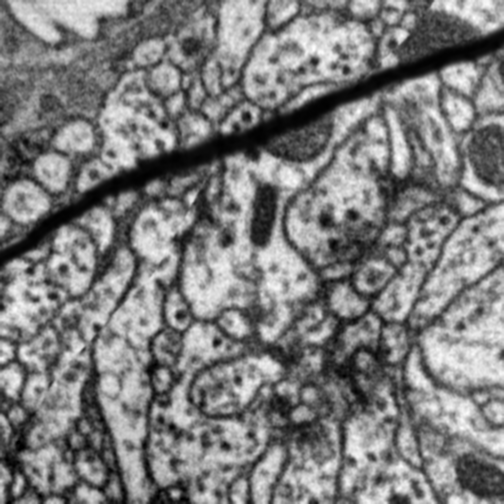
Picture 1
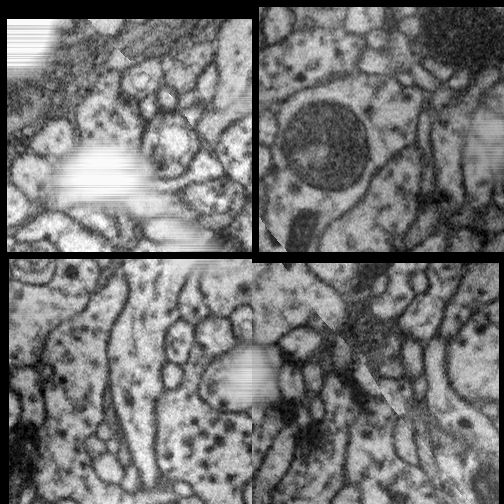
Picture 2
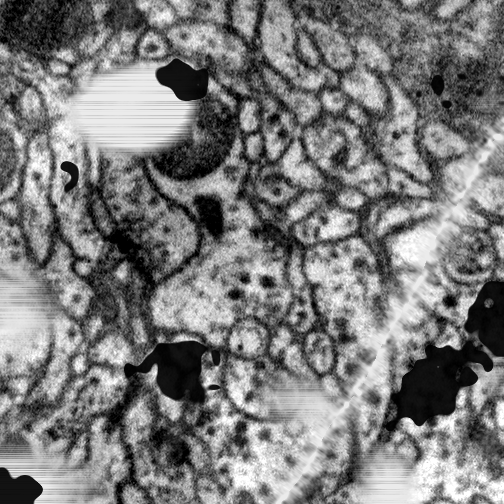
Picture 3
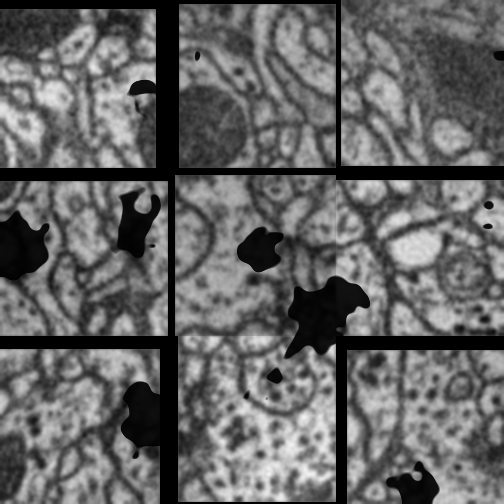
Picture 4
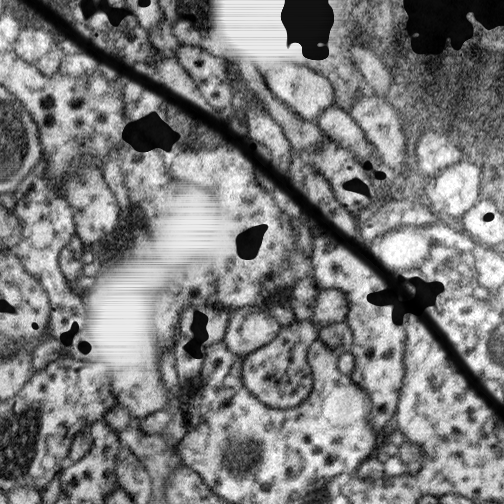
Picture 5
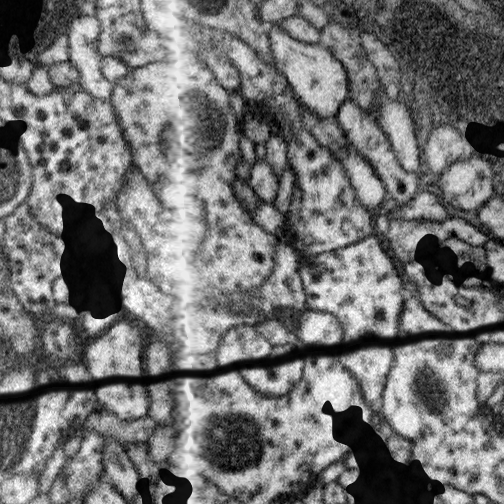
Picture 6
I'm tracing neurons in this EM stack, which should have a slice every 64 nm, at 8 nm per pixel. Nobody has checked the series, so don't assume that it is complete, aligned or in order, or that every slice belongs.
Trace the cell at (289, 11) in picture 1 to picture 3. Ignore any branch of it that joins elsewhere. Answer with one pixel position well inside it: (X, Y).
(244, 13)

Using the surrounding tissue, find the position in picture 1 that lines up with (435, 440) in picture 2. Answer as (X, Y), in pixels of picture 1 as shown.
(417, 418)

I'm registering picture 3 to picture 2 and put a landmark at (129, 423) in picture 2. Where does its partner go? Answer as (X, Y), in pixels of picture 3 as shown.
(375, 422)

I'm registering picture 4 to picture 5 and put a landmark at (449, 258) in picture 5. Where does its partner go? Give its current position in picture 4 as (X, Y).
(460, 256)

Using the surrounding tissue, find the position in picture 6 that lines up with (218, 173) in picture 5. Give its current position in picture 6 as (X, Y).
(205, 189)

